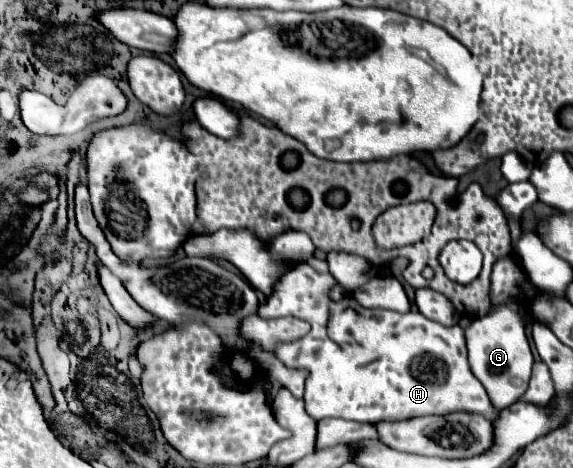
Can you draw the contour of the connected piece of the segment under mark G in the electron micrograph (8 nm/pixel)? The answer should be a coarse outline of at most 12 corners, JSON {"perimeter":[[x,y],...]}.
{"perimeter":[[518,301],[464,327],[470,369],[498,409],[534,363]]}

